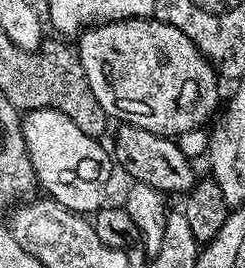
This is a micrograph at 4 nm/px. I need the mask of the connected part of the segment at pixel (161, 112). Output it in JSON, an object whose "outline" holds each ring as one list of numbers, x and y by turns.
{"outline":[[153,16,145,18,122,18,119,22,103,22,97,26,91,26,77,35,76,53,80,64,84,68,84,76,88,80,88,88,92,88,92,96,96,96,96,100,100,100,100,108,104,108,104,112,111,119,119,118,117,121,122,124,129,124,136,128,148,128,148,132,156,132,157,134,165,134,167,136,179,136,178,134,186,134,189,130,194,130,218,104,218,82,219,75,216,73,213,65,201,52,196,48,196,44,192,44,192,40,188,40,188,36,184,36,184,32,180,32,180,28,172,28,172,24,162,22]]}

